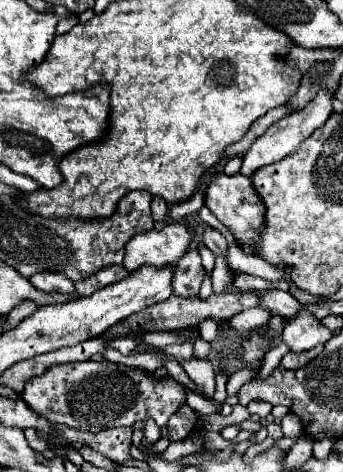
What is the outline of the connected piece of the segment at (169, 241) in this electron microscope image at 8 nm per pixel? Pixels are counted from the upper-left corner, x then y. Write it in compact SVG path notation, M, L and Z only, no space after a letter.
M173 221L165 229L151 229L147 233L135 235L125 247L123 267L133 273L143 265L167 267L177 265L177 261L187 253L191 245L191 231L185 223Z

